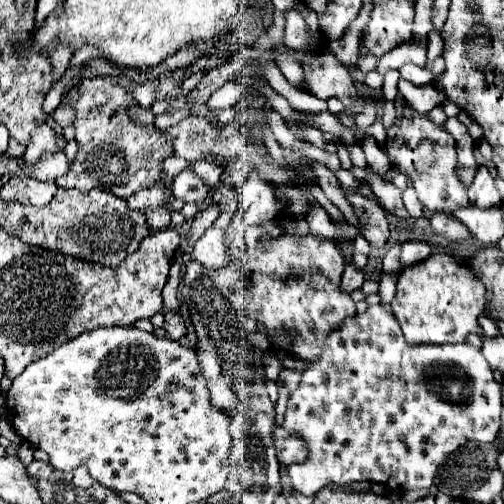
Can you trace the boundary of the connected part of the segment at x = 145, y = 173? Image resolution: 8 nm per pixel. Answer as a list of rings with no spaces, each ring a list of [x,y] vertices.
[[[111,77],[85,79],[71,91],[71,103],[77,111],[73,127],[77,131],[79,155],[69,165],[69,171],[57,179],[59,187],[75,187],[79,191],[91,191],[93,187],[115,189],[121,199],[129,199],[141,189],[157,183],[159,187],[165,185],[161,163],[173,155],[173,141],[159,127],[141,127],[131,119],[129,107],[137,105],[137,101],[125,87],[113,83]]]

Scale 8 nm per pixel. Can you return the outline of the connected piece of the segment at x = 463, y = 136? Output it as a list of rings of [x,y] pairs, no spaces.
[[[447,117],[447,121],[445,121],[445,125],[443,125],[457,141],[461,141],[461,143],[469,143],[469,145],[473,145],[473,139],[469,137],[469,133],[467,133],[467,127],[457,119],[457,117]]]

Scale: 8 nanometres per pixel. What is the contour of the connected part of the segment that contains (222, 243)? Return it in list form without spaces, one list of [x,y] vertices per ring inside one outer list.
[[[221,213],[211,227],[197,239],[191,257],[205,267],[217,267],[227,259],[227,225],[231,221],[231,213]]]

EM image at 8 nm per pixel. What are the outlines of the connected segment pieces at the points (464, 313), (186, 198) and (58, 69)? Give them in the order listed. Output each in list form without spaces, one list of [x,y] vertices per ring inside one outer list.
[[[435,253],[431,259],[423,259],[401,271],[391,309],[409,343],[463,343],[471,331],[479,329],[477,317],[483,313],[483,295],[485,287],[477,275],[471,275],[471,269],[449,253]]]
[[[183,169],[173,179],[173,193],[183,203],[201,203],[201,201],[205,201],[209,187],[197,173],[193,173],[191,169]]]
[[[57,45],[55,51],[49,55],[51,63],[53,63],[53,81],[59,81],[65,73],[65,69],[69,67],[69,59],[71,59],[71,49],[67,45]]]

